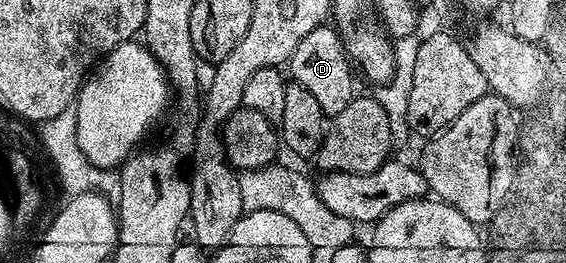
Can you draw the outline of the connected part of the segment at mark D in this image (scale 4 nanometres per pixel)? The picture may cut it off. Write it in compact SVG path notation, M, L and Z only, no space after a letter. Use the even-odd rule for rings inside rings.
M331 24L319 25L317 29L310 31L310 35L306 35L306 39L302 39L302 43L298 43L290 68L292 68L291 80L306 87L306 91L310 91L314 99L318 99L318 107L322 107L325 117L329 119L346 111L346 107L354 99L354 92L352 93L354 66L348 56L348 50L344 47L343 37Z

